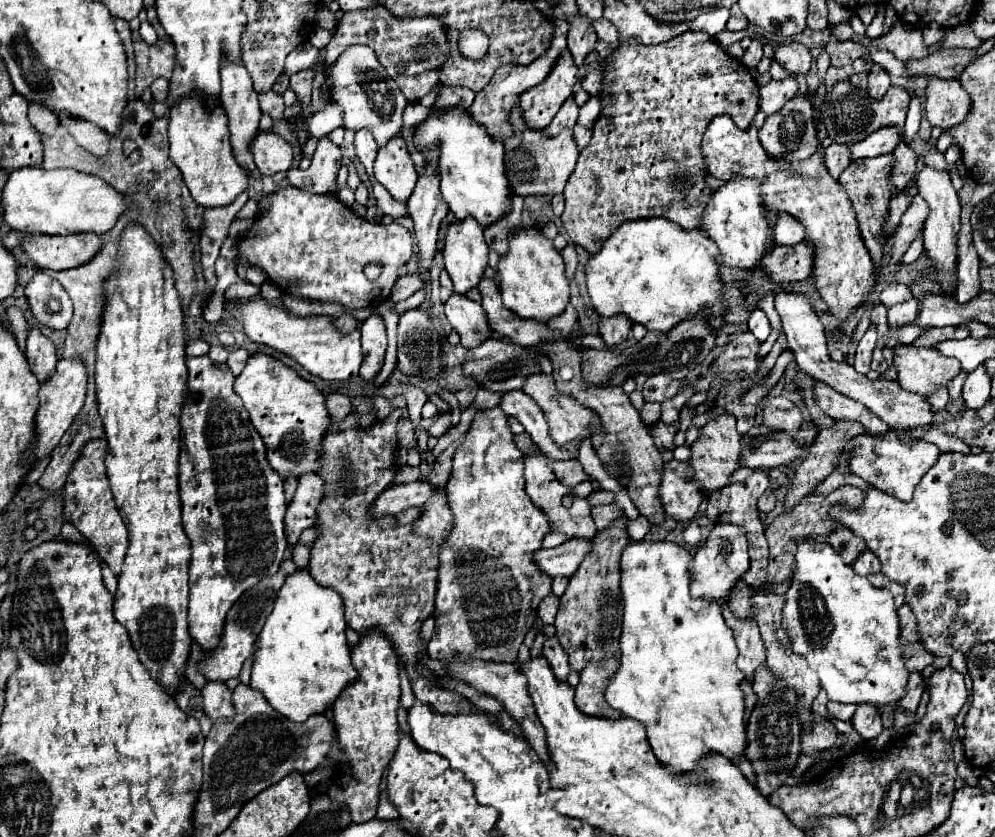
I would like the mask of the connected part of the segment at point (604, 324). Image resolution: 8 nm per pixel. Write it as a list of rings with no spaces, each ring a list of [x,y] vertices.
[[[614,315],[610,319],[600,319],[600,335],[606,341],[606,345],[622,343],[632,329],[632,321],[626,315]]]

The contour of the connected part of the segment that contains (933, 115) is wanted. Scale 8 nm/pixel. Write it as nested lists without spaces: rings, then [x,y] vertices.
[[[928,77],[926,87],[926,119],[932,125],[948,129],[966,117],[970,109],[970,95],[962,89],[958,79]]]

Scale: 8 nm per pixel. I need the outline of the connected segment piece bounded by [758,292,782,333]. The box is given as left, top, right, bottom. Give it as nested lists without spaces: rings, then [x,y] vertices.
[[[768,292],[766,295],[762,295],[762,299],[758,301],[758,307],[768,315],[770,325],[772,325],[774,329],[778,329],[778,333],[782,333],[782,329],[780,329],[780,317],[778,317],[778,313],[774,305],[773,292]]]

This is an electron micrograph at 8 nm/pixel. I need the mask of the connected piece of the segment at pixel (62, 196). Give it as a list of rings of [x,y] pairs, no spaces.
[[[22,167],[10,173],[2,189],[4,223],[20,233],[104,233],[112,229],[126,205],[128,199],[124,199],[124,195],[114,191],[108,183],[74,169],[46,171],[40,167]]]

